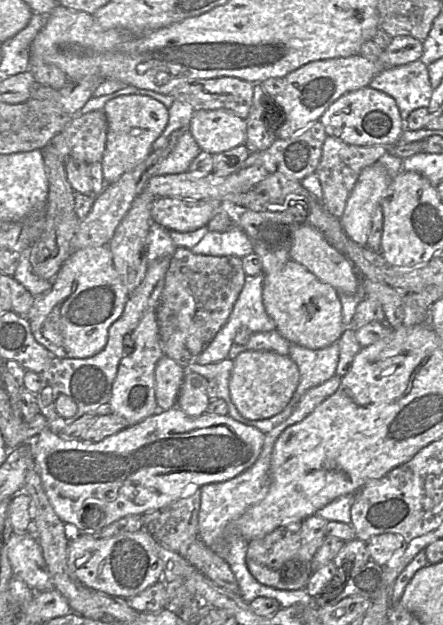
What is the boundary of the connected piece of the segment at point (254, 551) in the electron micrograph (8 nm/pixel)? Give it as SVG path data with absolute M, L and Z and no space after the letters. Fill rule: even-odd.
M289 521L263 537L248 542L246 565L249 572L259 583L280 590L305 589L313 570L311 561L300 556L302 521Z

